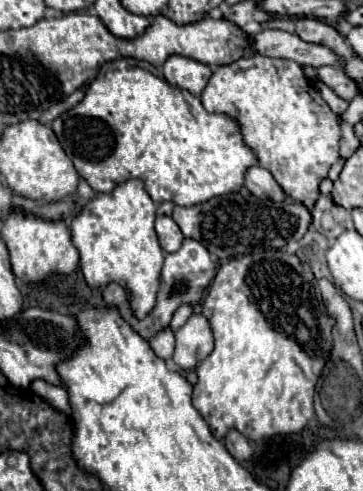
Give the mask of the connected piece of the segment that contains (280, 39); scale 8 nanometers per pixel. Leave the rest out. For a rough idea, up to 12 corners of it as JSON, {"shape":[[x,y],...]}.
{"shape":[[282,30],[254,34],[252,50],[304,66],[344,68],[330,48]]}

